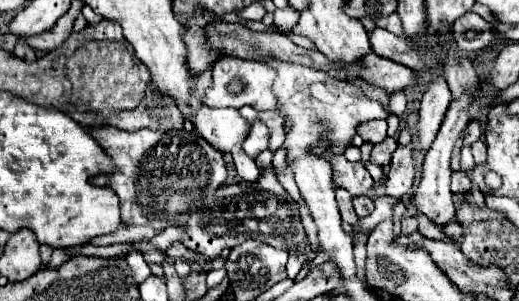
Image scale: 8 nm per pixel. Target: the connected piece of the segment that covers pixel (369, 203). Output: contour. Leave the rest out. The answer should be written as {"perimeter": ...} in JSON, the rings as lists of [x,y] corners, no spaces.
{"perimeter":[[[354,198],[354,210],[358,216],[368,216],[374,210],[374,200],[370,198]]]}

